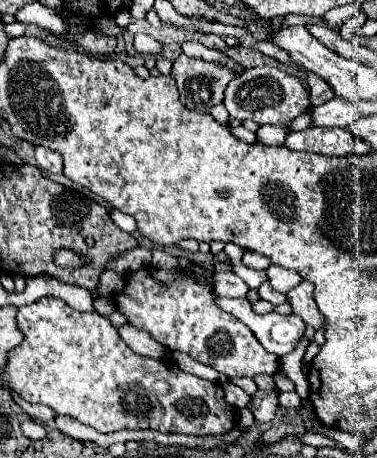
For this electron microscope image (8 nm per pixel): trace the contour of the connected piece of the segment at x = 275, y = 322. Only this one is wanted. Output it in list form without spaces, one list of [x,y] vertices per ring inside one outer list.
[[[215,295],[215,299],[221,309],[235,315],[241,323],[245,323],[253,331],[253,335],[259,339],[265,351],[277,357],[289,355],[303,337],[305,323],[297,315],[279,315],[275,311],[267,315],[257,315],[245,297],[221,299]]]

